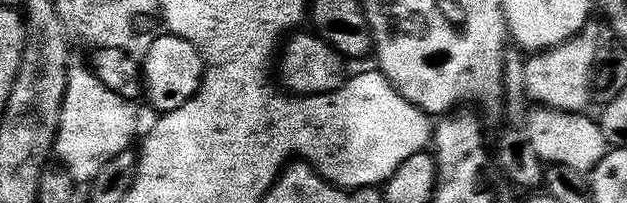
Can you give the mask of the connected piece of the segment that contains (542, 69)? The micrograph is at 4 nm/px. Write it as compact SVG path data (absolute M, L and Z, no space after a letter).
M589 25L568 42L553 50L537 52L526 61L526 87L529 100L554 111L581 114L591 103L591 79L597 61L600 39Z

